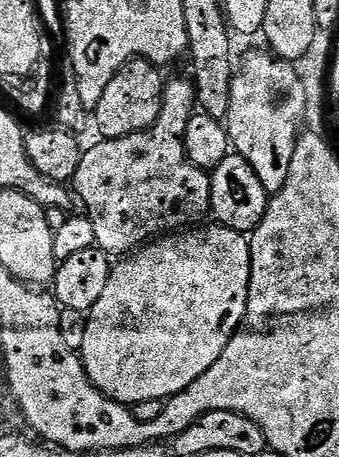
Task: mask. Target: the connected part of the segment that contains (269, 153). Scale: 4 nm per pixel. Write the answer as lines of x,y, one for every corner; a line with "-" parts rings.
263,51
250,53
233,75
226,127
233,149
254,166
254,174
258,174
264,189
269,194
279,194
290,178
294,150
302,135
300,127
309,113
297,65
281,60
271,51

